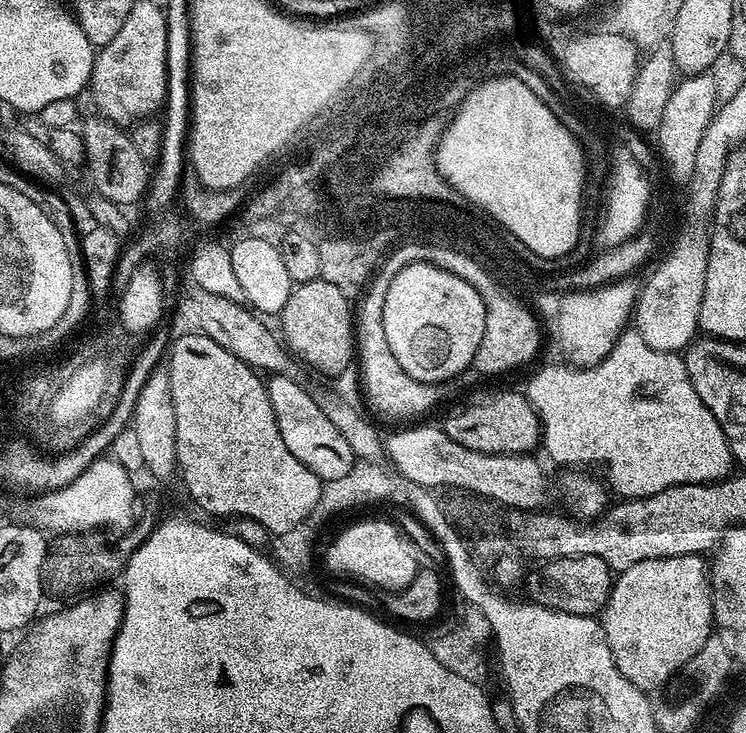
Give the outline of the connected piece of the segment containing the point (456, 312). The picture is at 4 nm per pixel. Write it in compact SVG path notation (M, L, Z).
M413 262L390 282L382 322L398 366L418 382L443 385L444 380L473 367L482 330L486 330L486 306L470 282L431 262Z

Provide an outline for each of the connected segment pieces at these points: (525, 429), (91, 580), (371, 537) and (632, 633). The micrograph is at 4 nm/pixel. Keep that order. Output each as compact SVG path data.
M523 391L492 392L481 400L472 400L465 408L454 409L442 421L442 429L454 442L486 455L523 456L531 453L531 448L542 440L540 418Z
M92 531L56 534L51 537L48 553L44 559L42 569L44 592L52 596L80 598L107 585L104 584L107 580L112 580L115 576L117 579L124 569L120 565L120 555L116 552L108 552L108 545L100 544L100 538Z
M360 520L344 528L328 548L328 568L340 576L353 576L376 588L399 590L415 578L418 571L416 556L408 540L388 520Z
M699 555L667 556L638 562L615 577L612 593L602 613L602 639L608 643L616 668L634 686L652 694L683 664L688 664L704 648L708 635L714 632L712 618L712 585L710 568Z

